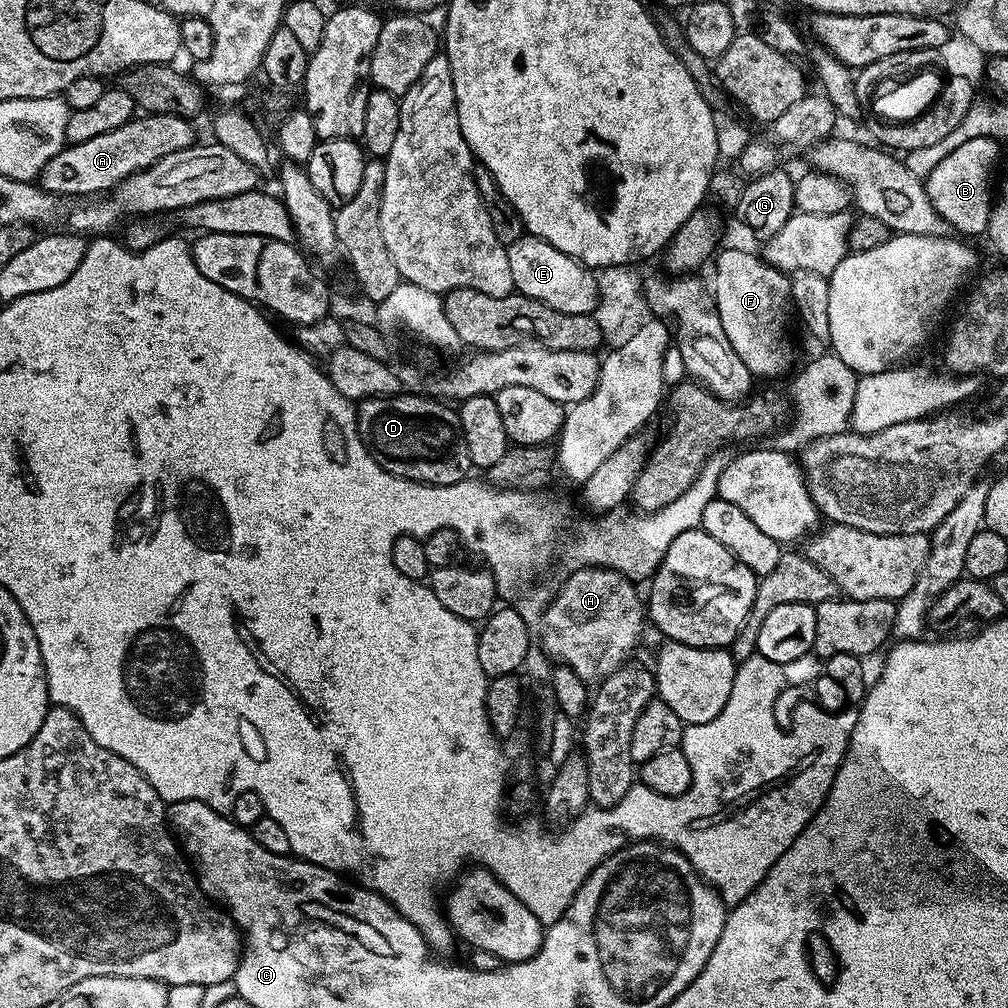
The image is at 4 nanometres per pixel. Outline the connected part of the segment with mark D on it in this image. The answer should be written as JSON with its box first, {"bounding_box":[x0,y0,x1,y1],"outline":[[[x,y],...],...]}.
{"bounding_box":[355,394,473,484],"outline":[[[427,394],[421,396],[375,396],[355,405],[356,425],[366,450],[390,474],[406,478],[413,484],[457,484],[473,471],[472,459],[466,450],[460,413],[455,407]]]}

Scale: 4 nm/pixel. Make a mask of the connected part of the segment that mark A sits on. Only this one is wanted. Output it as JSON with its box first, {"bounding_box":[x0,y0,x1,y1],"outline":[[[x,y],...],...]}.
{"bounding_box":[38,114,197,196],"outline":[[[140,114],[126,121],[110,134],[98,134],[87,142],[66,146],[41,170],[38,177],[40,187],[56,196],[87,196],[111,193],[130,174],[138,174],[154,166],[166,154],[192,147],[197,139],[191,119],[180,116]]]}

